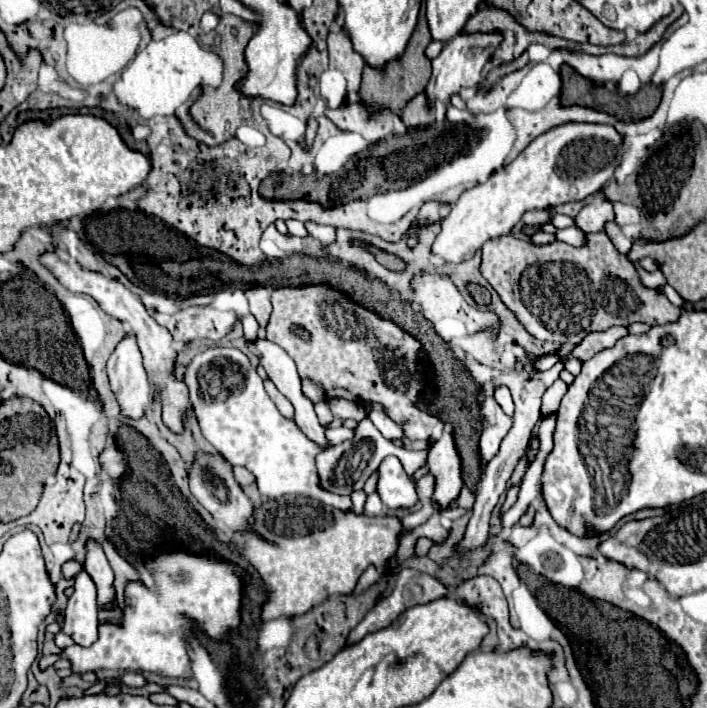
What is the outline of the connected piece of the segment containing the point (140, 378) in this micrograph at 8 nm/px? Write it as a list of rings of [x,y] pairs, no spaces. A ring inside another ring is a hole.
[[[126,335],[116,345],[108,359],[108,379],[122,413],[140,419],[144,415],[144,407],[152,403],[152,391],[134,335]]]

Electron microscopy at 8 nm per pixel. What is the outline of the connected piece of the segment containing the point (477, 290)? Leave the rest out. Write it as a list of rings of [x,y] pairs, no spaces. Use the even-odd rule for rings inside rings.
[[[468,283],[467,290],[478,305],[488,306],[490,304],[491,296],[490,293],[485,288],[477,284]]]

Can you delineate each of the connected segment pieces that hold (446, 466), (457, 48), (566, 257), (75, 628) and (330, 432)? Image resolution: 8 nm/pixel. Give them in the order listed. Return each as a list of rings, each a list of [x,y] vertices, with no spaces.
[[[444,427],[442,437],[432,441],[428,451],[428,469],[434,477],[432,497],[446,507],[462,489],[462,465],[450,427]]]
[[[478,31],[476,35],[464,33],[450,39],[442,53],[432,59],[432,77],[426,87],[426,95],[430,99],[440,99],[446,107],[450,107],[450,95],[458,93],[462,87],[476,87],[482,79],[482,69],[500,45],[500,31]]]
[[[604,231],[586,233],[582,247],[572,247],[562,241],[552,241],[546,245],[534,245],[530,241],[516,239],[514,235],[502,235],[490,239],[482,247],[482,277],[494,287],[502,303],[516,315],[516,319],[526,327],[526,331],[538,341],[552,341],[558,345],[578,345],[590,331],[604,331],[614,325],[630,325],[642,321],[648,325],[664,325],[676,321],[680,307],[674,307],[664,291],[650,289],[642,285],[636,267],[620,255]]]
[[[80,571],[74,581],[74,593],[68,597],[66,605],[64,633],[78,645],[92,645],[98,639],[98,603],[96,585],[86,571]]]
[[[328,427],[326,429],[326,445],[338,445],[338,443],[342,443],[346,439],[352,439],[352,435],[354,435],[352,429],[346,429],[346,427],[332,429],[332,427]]]

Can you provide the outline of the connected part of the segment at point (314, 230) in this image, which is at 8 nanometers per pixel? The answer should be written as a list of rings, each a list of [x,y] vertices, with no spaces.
[[[308,221],[308,223],[304,223],[304,227],[306,227],[308,233],[310,233],[314,239],[318,239],[322,245],[328,245],[328,243],[334,241],[334,229],[328,227],[328,225],[320,225],[320,223]]]

